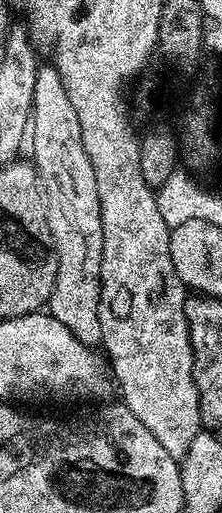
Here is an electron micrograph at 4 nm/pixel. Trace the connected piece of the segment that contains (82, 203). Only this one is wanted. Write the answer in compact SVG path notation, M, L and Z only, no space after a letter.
M52 63L39 64L36 71L36 87L32 112L32 139L34 135L34 157L32 164L38 170L38 180L42 183L46 198L48 227L56 247L56 283L48 302L48 312L56 318L76 339L85 345L97 346L102 340L100 331L100 291L102 290L102 220L100 219L100 195L96 191L96 175L92 171L92 159L84 151L84 138L80 136L80 119L76 107L68 100L68 91L64 91L64 79Z

